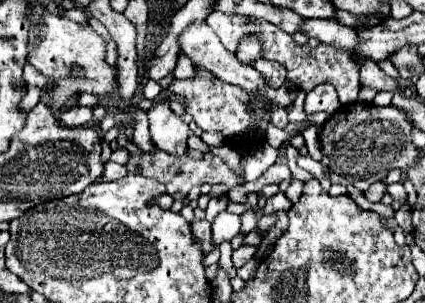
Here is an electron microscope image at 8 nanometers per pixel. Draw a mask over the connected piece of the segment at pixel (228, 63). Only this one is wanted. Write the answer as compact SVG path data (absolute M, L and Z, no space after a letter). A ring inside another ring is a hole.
M193 22L193 26L189 26L189 30L185 30L185 34L181 34L181 46L183 46L183 54L187 54L193 64L197 68L209 70L213 76L217 76L223 82L241 86L243 90L247 90L249 94L257 94L257 90L261 86L269 86L265 76L259 74L253 66L243 66L241 62L237 62L237 58L233 56L233 52L229 52L221 40L217 38L217 34L207 26L207 22Z

